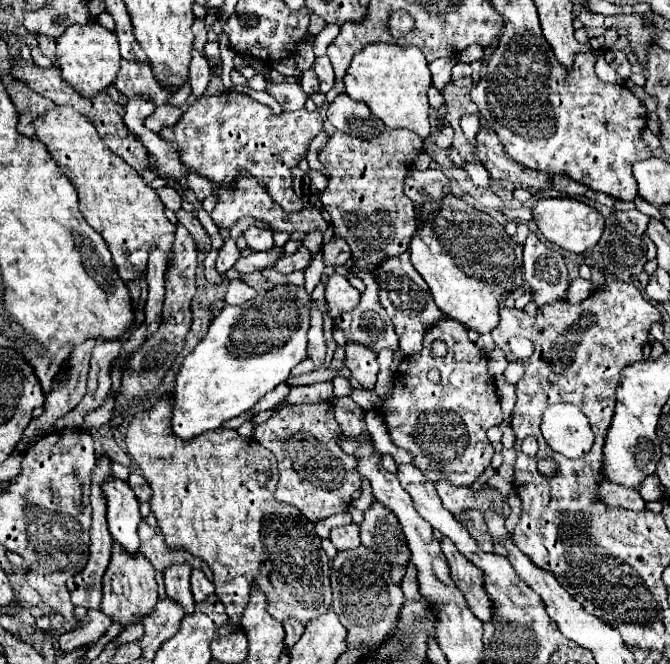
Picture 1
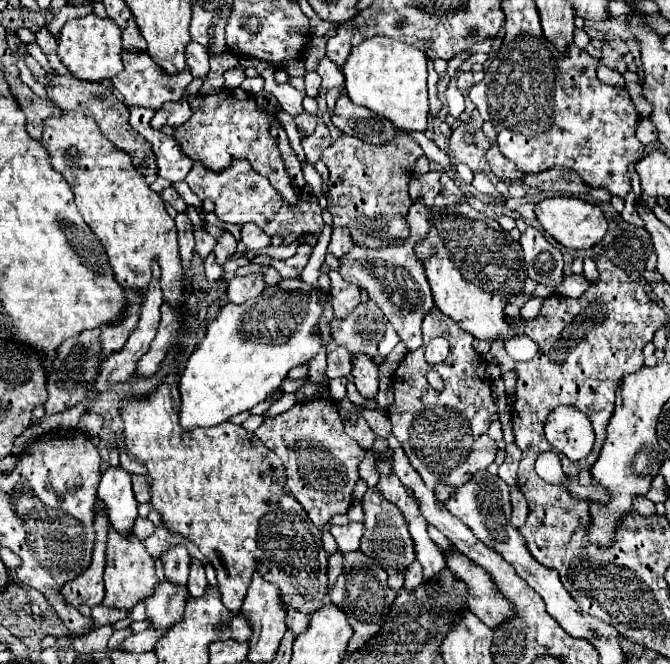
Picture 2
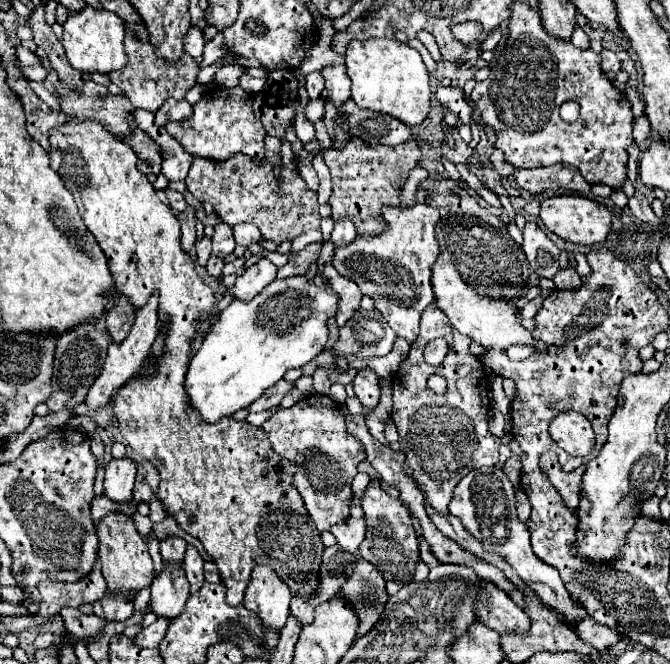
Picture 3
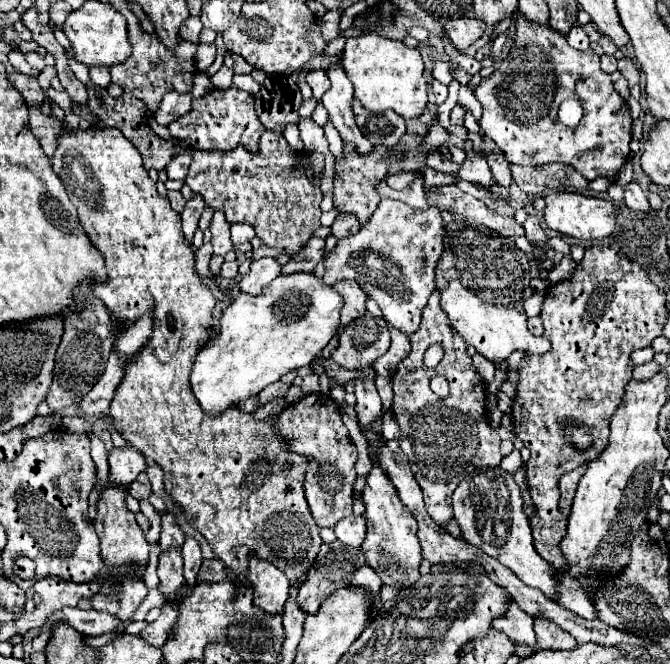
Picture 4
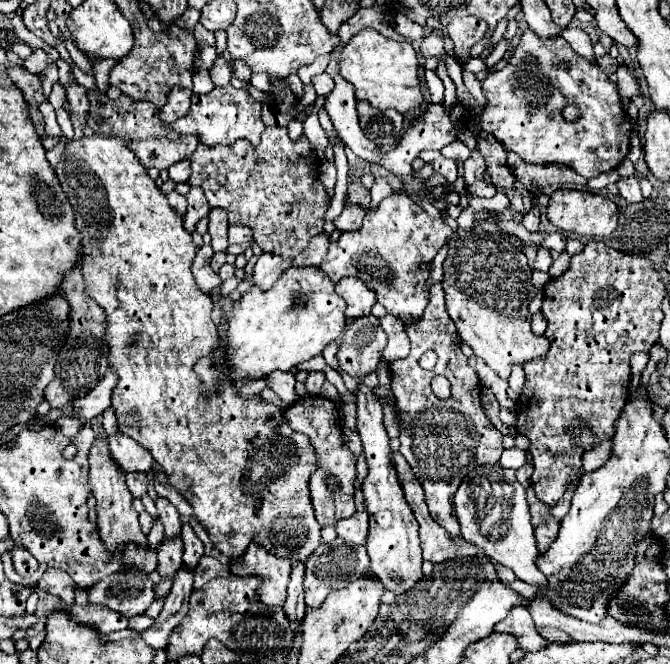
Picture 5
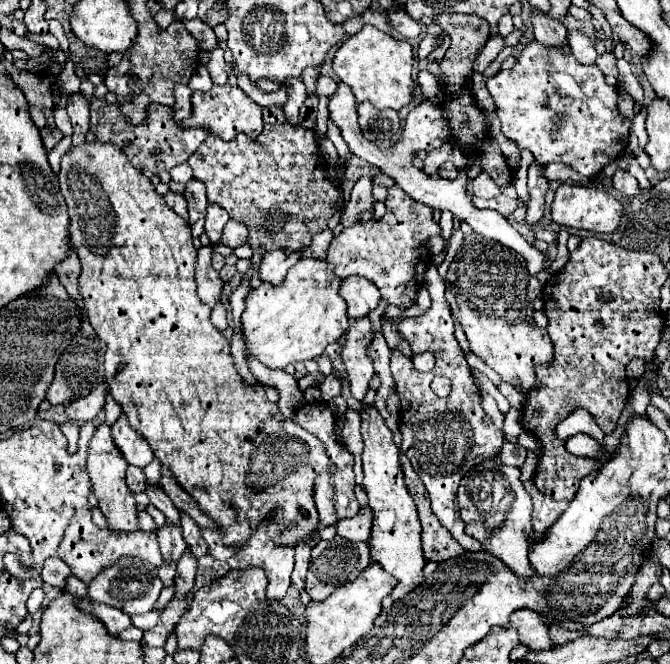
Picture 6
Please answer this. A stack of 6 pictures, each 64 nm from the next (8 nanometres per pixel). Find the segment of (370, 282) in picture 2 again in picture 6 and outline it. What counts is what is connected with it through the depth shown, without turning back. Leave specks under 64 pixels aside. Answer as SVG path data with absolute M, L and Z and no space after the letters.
M396 186L400 192L400 212L396 208L386 208L384 218L356 224L352 228L344 228L328 248L328 268L338 278L348 278L352 274L362 276L376 284L390 306L410 308L418 300L418 290L424 282L424 272L430 266L432 254L428 248L428 240L432 236L442 236L440 226L432 220L432 210L416 200L412 200L404 190Z

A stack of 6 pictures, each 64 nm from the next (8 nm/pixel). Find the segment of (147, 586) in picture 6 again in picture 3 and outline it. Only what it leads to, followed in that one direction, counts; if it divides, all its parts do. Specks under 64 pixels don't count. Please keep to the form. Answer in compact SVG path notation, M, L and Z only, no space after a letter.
M110 592L94 604L94 614L108 620L108 622L124 622L134 614L134 600L128 600L124 596L112 596Z

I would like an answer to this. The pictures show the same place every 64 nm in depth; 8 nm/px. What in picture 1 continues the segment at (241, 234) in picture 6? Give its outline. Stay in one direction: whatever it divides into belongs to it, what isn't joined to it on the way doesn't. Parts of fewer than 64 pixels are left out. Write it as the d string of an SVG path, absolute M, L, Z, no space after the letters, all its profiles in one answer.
M252 226L252 228L248 228L248 230L244 232L244 238L246 238L246 242L248 242L248 246L250 246L252 250L268 250L268 248L274 246L272 232L270 232L270 230L264 230L264 228Z

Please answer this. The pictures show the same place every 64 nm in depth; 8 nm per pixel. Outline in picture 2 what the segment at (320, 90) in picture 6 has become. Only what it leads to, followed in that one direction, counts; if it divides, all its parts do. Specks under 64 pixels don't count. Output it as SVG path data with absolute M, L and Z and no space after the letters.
M310 70L310 72L306 72L304 82L306 82L306 94L308 94L310 98L316 98L318 92L320 92L320 82L322 82L320 76L318 76L314 70Z

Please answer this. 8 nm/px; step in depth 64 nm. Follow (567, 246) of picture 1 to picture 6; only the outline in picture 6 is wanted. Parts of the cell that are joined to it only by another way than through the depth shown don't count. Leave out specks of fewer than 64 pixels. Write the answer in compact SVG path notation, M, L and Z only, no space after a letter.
M562 184L556 190L550 214L552 214L552 222L556 222L560 226L566 226L566 228L612 234L618 228L618 222L620 222L620 216L622 216L622 204L610 192L606 192L606 190L598 188L598 186Z

